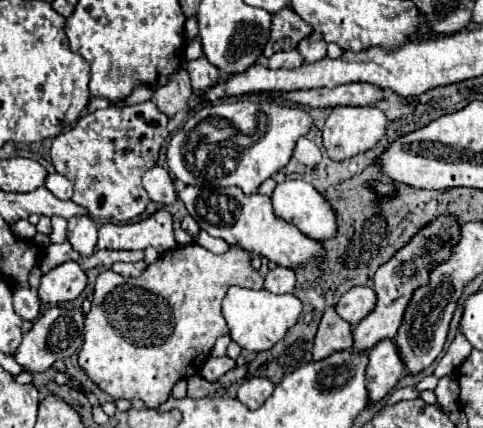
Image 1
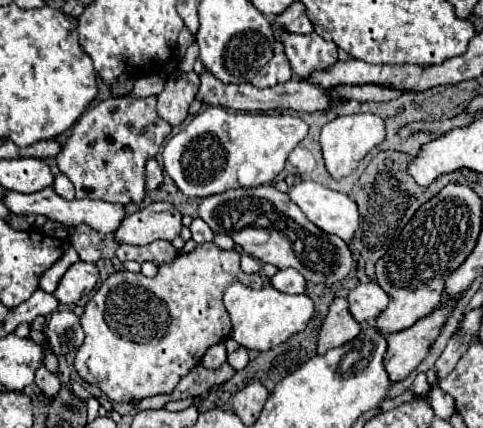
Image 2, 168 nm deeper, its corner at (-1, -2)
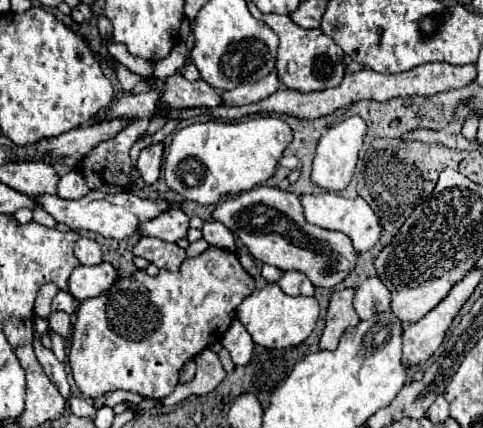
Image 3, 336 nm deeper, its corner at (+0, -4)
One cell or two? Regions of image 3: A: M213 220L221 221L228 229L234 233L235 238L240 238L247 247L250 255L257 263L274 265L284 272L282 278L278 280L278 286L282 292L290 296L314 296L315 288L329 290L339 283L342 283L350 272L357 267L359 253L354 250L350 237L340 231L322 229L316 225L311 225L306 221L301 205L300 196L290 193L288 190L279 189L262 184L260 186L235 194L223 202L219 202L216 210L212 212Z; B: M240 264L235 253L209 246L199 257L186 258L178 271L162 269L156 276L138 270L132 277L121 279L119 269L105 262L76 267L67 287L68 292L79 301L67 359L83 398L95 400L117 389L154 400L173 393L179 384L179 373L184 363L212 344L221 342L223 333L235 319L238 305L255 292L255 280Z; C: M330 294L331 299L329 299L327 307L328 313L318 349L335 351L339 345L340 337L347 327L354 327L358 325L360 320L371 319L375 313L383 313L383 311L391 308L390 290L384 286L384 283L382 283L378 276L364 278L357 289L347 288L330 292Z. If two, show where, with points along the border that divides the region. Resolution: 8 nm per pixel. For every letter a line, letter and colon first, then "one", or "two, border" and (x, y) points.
A: two, border (285, 272), (287, 270), (299, 270), (315, 287)
B: two, border (119, 277), (96, 296), (84, 298), (79, 302)
C: two, border (355, 289), (352, 297), (352, 306), (355, 313), (361, 319)

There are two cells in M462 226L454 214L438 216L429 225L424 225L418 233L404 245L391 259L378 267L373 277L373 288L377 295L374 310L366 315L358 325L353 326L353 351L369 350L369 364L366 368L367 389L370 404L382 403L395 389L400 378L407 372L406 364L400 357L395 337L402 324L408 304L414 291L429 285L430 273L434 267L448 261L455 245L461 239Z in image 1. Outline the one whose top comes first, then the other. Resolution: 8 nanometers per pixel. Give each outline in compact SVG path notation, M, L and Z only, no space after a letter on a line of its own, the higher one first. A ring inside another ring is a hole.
M454 214L438 216L429 225L418 230L391 259L378 267L373 277L373 288L377 295L376 306L358 325L353 326L353 351L367 351L373 349L382 339L395 339L414 291L429 285L431 270L452 256L454 246L461 239L461 230L461 223Z
M382 339L369 349L366 376L370 404L382 403L406 372L406 364L400 357L395 339Z

